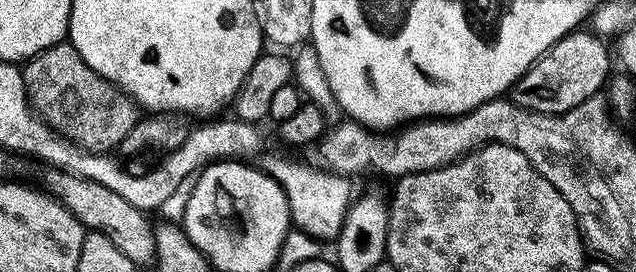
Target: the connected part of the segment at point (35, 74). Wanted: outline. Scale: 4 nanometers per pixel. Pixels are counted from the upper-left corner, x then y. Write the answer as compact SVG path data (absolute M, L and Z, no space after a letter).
M67 40L55 42L50 48L27 59L23 63L22 73L29 106L36 110L48 108L41 113L43 121L63 137L75 142L80 149L88 151L89 154L111 155L122 144L122 140L126 140L130 128L134 128L134 124L142 117L132 97L125 90L120 90L112 82L107 82L102 76L98 76L98 72L94 72L94 68L90 68L86 60L78 56L76 49Z

